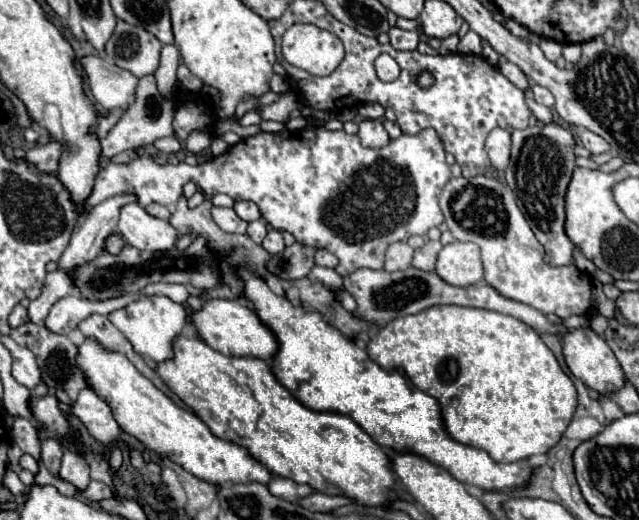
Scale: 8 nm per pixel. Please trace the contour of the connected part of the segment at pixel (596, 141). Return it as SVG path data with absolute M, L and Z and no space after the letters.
M581 130L579 132L579 138L581 138L581 144L589 152L593 152L593 154L603 154L603 152L609 150L609 144L601 136L597 136L595 132L591 132L591 130Z

